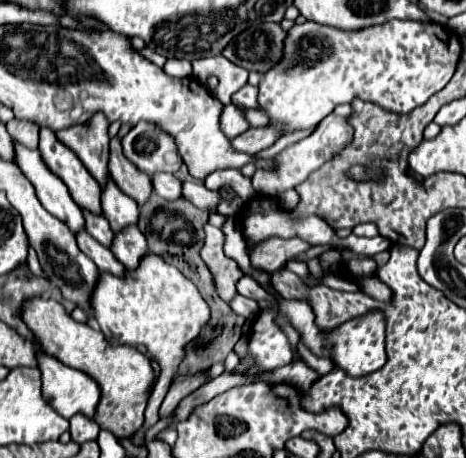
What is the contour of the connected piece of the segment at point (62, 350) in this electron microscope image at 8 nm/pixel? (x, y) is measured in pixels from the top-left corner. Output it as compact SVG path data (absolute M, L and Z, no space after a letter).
M48 296L26 300L22 304L22 320L44 354L54 356L70 368L82 370L98 382L102 398L94 420L100 424L100 428L110 430L118 438L130 438L142 428L150 386L154 382L154 370L146 354L138 352L136 346L112 346L100 330L72 320L64 306Z

